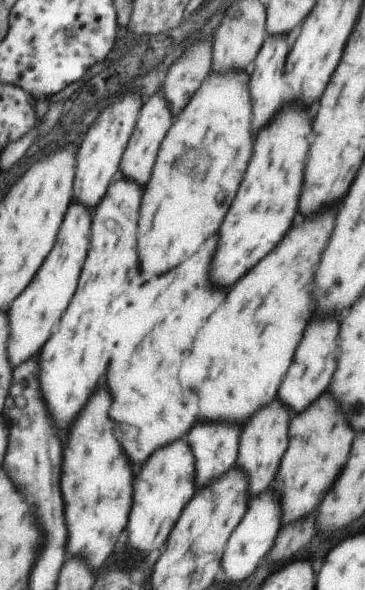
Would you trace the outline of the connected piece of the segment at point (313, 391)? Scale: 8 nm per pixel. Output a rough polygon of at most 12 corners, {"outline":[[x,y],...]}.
{"outline":[[337,316],[313,318],[279,388],[303,412],[337,370]]}

